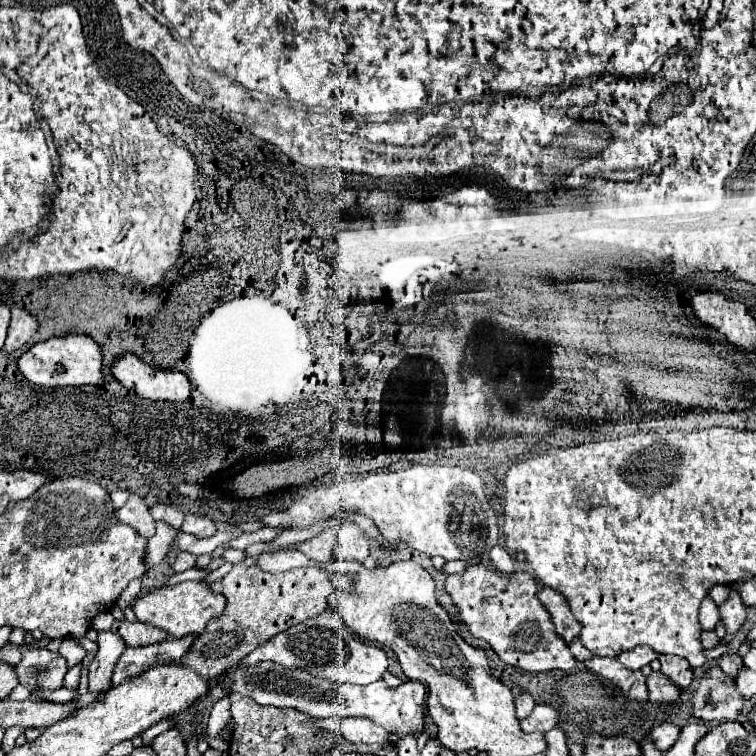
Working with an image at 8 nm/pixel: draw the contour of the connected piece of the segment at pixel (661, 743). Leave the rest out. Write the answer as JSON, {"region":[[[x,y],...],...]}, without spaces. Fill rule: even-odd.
{"region":[[[664,722],[664,724],[660,724],[660,726],[654,726],[654,730],[652,730],[650,736],[652,736],[654,746],[656,746],[660,752],[666,752],[666,750],[676,742],[678,734],[680,734],[680,728],[676,728],[674,724]]]}

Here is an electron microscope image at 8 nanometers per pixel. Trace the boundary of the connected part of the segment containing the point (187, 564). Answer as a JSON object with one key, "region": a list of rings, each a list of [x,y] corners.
{"region":[[[180,552],[172,564],[172,570],[174,572],[184,572],[184,570],[190,570],[196,566],[196,556],[194,554],[188,554],[188,552]]]}

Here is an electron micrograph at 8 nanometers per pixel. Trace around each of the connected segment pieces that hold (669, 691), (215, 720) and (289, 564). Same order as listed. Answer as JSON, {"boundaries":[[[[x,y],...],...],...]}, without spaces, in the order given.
{"boundaries":[[[[660,672],[650,674],[646,678],[646,684],[648,684],[648,692],[650,692],[650,702],[656,708],[666,706],[666,704],[680,704],[682,702],[680,692],[676,690],[676,686],[666,676],[662,676]]],[[[227,694],[225,697],[218,700],[211,709],[206,730],[208,737],[217,737],[230,717],[230,700]]],[[[298,550],[260,554],[258,560],[256,560],[256,564],[262,570],[268,570],[268,572],[284,572],[284,570],[298,568],[298,566],[314,566],[312,562],[308,564],[308,558],[302,552],[298,552]]]]}

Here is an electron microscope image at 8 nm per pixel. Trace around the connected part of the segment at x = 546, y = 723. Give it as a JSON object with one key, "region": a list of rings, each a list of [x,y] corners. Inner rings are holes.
{"region":[[[536,704],[532,714],[526,720],[522,720],[520,724],[522,724],[524,732],[542,732],[542,734],[546,734],[548,730],[552,730],[556,726],[556,722],[558,722],[558,718],[556,718],[556,712],[550,704]]]}

